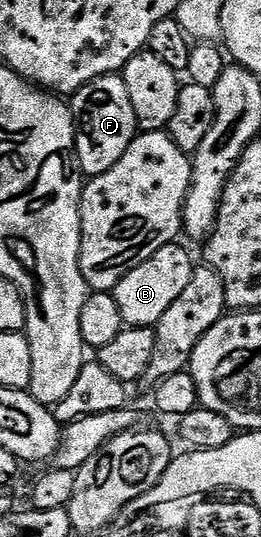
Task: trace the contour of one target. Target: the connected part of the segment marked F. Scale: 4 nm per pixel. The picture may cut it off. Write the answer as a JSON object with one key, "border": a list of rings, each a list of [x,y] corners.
{"border":[[[119,73],[103,74],[71,95],[72,119],[76,125],[76,159],[80,162],[80,168],[85,175],[95,176],[102,172],[110,172],[118,160],[122,160],[122,152],[130,148],[130,144],[136,138],[138,127],[134,116],[134,106],[130,104],[130,92],[126,92],[126,84]]]}

